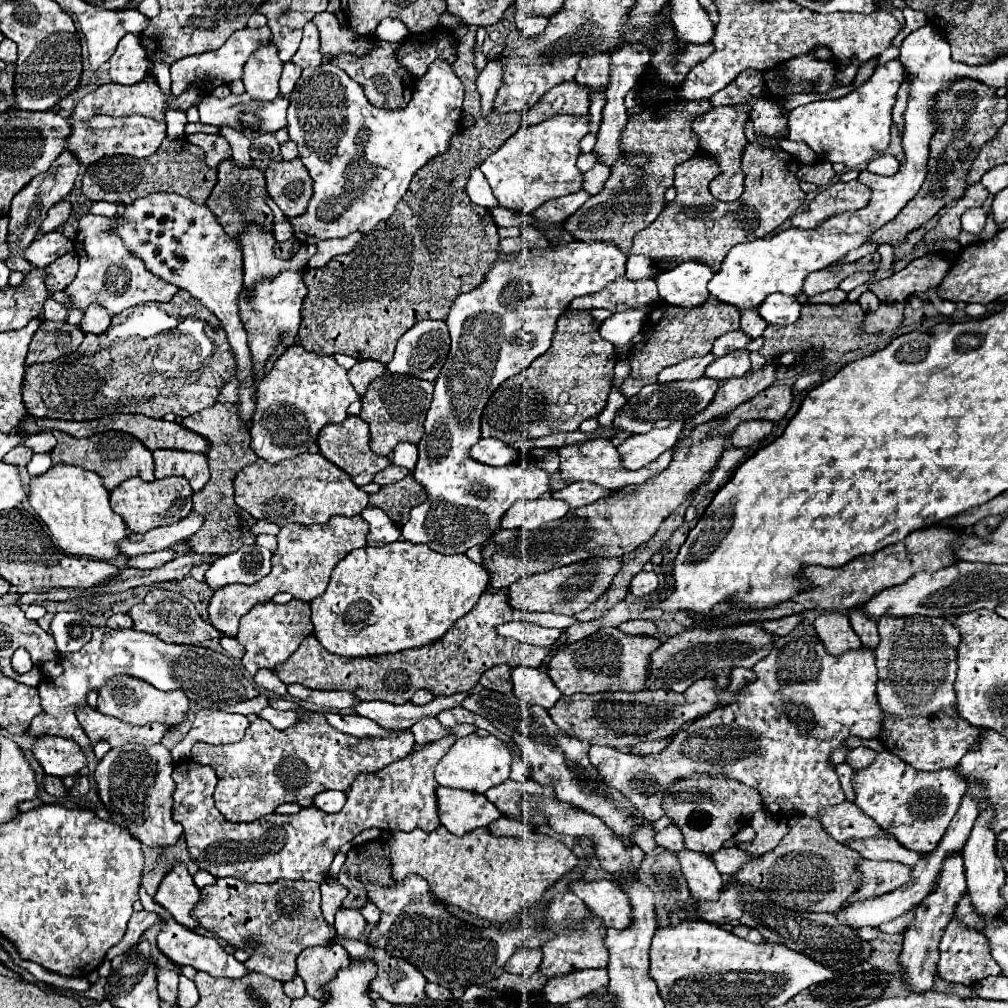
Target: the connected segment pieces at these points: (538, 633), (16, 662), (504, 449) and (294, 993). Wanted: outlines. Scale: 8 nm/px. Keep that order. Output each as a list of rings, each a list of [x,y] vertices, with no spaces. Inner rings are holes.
[[[512,620],[503,625],[497,625],[497,633],[501,637],[513,637],[521,643],[531,643],[541,647],[551,647],[561,635],[559,629],[545,629],[523,620]]]
[[[17,649],[17,651],[13,653],[11,665],[13,665],[13,669],[15,669],[17,673],[27,673],[27,671],[33,667],[31,657],[29,657],[29,653],[27,653],[25,649]]]
[[[481,439],[477,445],[473,445],[471,457],[475,461],[487,463],[487,465],[509,465],[517,461],[519,449],[513,449],[511,445],[499,441],[499,439]]]
[[[295,977],[293,981],[287,981],[287,983],[285,983],[285,993],[287,993],[291,999],[303,997],[303,995],[305,995],[305,983],[301,981],[301,977]]]

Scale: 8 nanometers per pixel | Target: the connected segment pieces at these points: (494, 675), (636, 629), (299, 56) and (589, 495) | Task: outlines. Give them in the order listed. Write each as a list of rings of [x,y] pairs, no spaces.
[[[497,665],[493,669],[487,669],[481,675],[479,681],[485,689],[499,691],[499,693],[511,693],[513,691],[513,681],[511,681],[511,669],[507,665]]]
[[[643,619],[641,621],[627,621],[627,623],[621,623],[619,629],[627,635],[647,635],[647,637],[661,639],[661,633],[653,621],[643,621]]]
[[[309,21],[305,27],[303,27],[303,41],[297,49],[297,53],[293,55],[291,59],[293,65],[299,65],[299,67],[319,67],[323,63],[323,55],[319,51],[319,33],[317,33],[317,27]]]
[[[573,483],[573,485],[567,485],[565,489],[561,491],[551,491],[547,497],[555,497],[555,499],[563,499],[569,503],[571,509],[577,509],[577,507],[583,507],[583,505],[589,505],[601,497],[607,497],[611,491],[605,491],[601,489],[599,485],[593,485],[593,483]]]

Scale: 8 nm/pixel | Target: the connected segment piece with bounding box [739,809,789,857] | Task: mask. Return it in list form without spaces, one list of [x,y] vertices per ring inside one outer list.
[[[759,809],[753,819],[751,819],[751,827],[755,829],[755,841],[751,845],[739,845],[741,849],[745,849],[749,855],[753,857],[761,857],[767,851],[775,849],[777,843],[787,835],[789,826],[786,819],[773,819],[771,813],[767,813],[765,809]]]

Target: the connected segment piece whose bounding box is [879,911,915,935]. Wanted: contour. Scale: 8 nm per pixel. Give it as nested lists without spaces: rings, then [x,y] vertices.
[[[907,911],[907,913],[899,915],[897,919],[893,919],[893,921],[889,921],[889,923],[883,923],[879,929],[881,929],[883,933],[887,933],[887,935],[905,933],[905,929],[913,923],[913,917],[915,917],[915,913],[913,913],[913,911]]]

